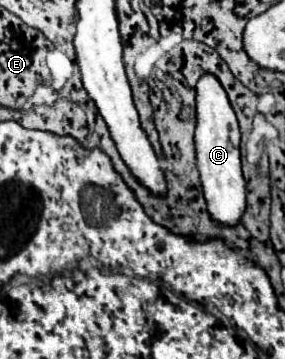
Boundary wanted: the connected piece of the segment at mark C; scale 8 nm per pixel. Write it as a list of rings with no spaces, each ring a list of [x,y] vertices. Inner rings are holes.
[[[206,73],[196,83],[196,161],[200,171],[200,181],[210,215],[224,225],[234,225],[244,213],[246,205],[246,181],[242,177],[240,163],[240,129],[236,113],[228,101],[228,95],[220,81]]]

